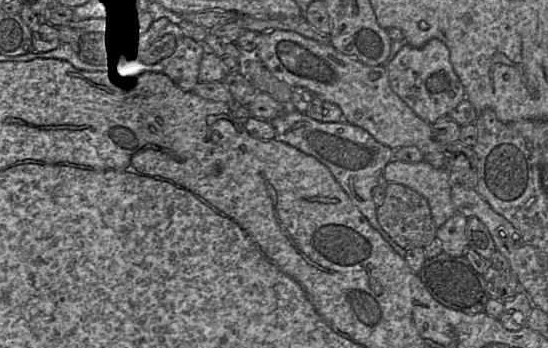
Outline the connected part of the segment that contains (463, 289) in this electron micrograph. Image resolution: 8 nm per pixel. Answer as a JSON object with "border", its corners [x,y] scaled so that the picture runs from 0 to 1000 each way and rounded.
{"border":[[[805,724],[796,739],[776,747],[763,793],[790,856],[818,885],[852,902],[869,902],[883,894],[892,862],[883,799],[863,770],[849,736],[832,739]]]}

